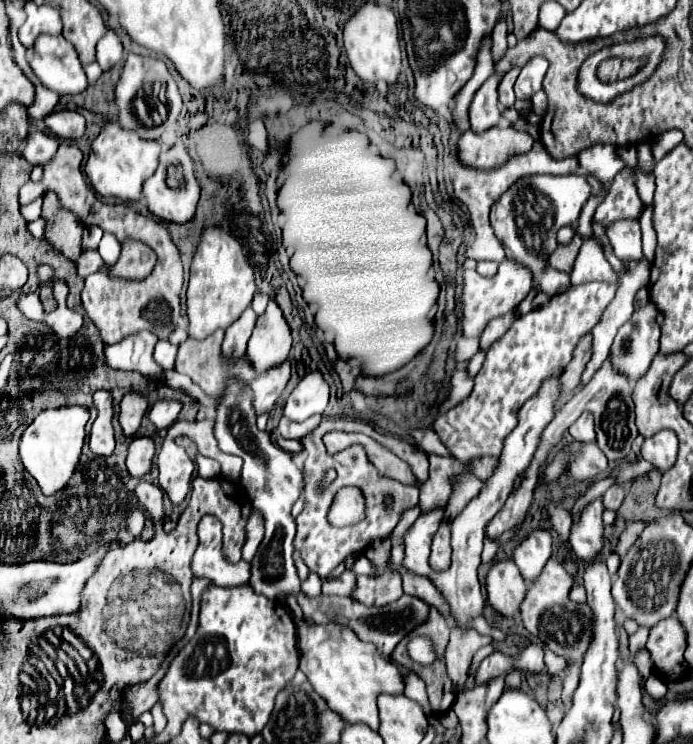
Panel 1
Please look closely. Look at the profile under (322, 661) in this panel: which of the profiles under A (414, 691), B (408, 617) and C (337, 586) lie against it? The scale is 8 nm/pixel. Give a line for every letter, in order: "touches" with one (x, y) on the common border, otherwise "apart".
A: touches (403, 682)
B: touches (355, 635)
C: apart

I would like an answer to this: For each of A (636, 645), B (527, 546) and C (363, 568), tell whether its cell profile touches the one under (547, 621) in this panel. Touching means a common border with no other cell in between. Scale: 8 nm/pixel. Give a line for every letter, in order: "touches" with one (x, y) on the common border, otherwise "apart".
A: apart
B: touches (541, 570)
C: apart

